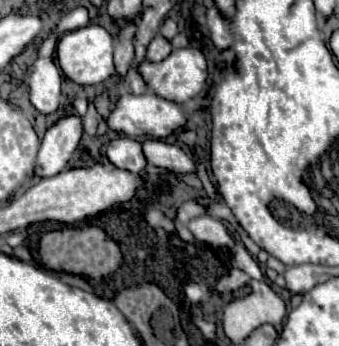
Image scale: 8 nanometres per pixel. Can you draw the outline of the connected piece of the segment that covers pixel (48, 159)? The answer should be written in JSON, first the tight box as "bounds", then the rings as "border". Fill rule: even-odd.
{"bounds":[36,116,82,178],"border":[[[66,116],[58,120],[42,138],[38,150],[36,172],[38,178],[50,178],[66,168],[66,162],[78,148],[82,136],[82,120],[78,116]]]}

